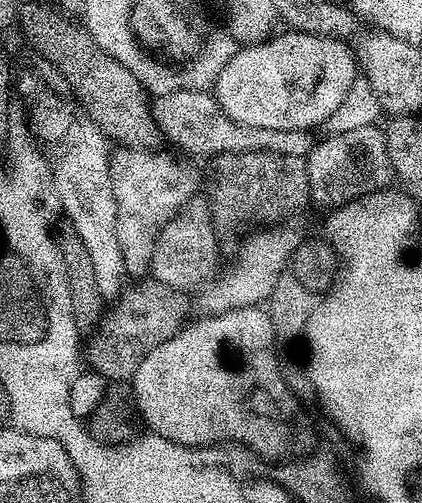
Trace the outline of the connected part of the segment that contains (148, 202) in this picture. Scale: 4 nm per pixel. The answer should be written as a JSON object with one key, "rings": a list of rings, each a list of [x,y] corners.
{"rings":[[[120,147],[110,157],[110,183],[114,187],[114,203],[118,215],[118,247],[122,247],[125,274],[129,278],[140,277],[136,279],[149,276],[154,247],[162,227],[166,227],[166,223],[170,223],[170,219],[174,219],[174,215],[178,215],[178,211],[182,211],[182,207],[201,192],[200,173],[191,165],[191,160],[144,148],[146,147]]]}

